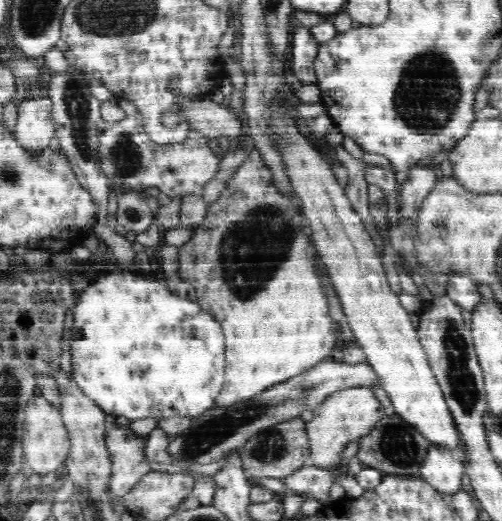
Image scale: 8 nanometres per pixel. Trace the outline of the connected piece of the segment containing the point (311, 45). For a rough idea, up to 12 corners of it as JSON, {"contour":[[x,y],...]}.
{"contour":[[298,26],[291,38],[296,78],[317,84],[314,71],[321,44],[309,29]]}

